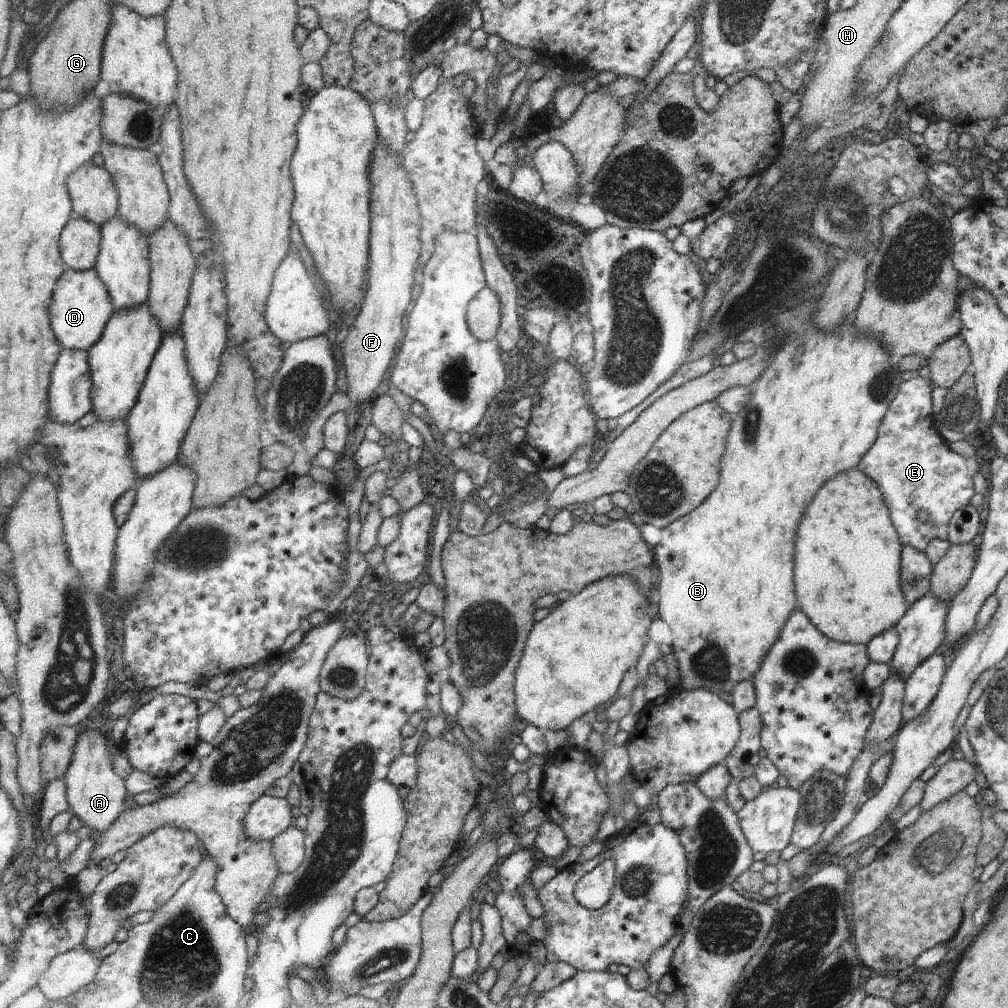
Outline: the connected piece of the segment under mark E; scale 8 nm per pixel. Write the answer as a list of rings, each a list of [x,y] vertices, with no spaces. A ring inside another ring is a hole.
[[[918,374],[902,381],[882,416],[871,448],[857,464],[881,490],[900,544],[919,552],[934,539],[947,541],[949,519],[955,510],[971,500],[974,494],[971,477],[979,470],[975,456],[963,458],[951,452],[947,448],[949,443],[938,433],[931,410],[932,390],[929,378]],[[917,512],[925,512],[927,522],[920,522]]]

